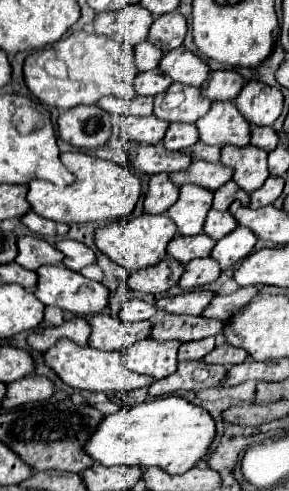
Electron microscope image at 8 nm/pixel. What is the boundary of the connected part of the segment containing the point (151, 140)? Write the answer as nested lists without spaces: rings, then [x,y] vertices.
[[[127,116],[119,124],[119,132],[127,140],[135,140],[141,144],[157,144],[163,140],[167,126],[167,120],[159,120],[155,116]]]

